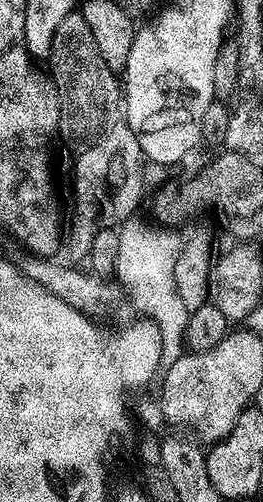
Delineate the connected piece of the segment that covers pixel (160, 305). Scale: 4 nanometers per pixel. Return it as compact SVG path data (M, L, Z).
M123 227L118 232L118 257L114 263L114 272L117 279L124 287L125 293L130 298L131 302L139 308L143 317L149 318L161 329L163 337L170 338L170 336L179 337L182 329L186 326L186 318L188 311L183 302L180 300L180 294L177 293L176 281L173 278L173 266L177 260L180 251L180 243L173 236L173 231L158 230L156 232L152 228L126 228Z

